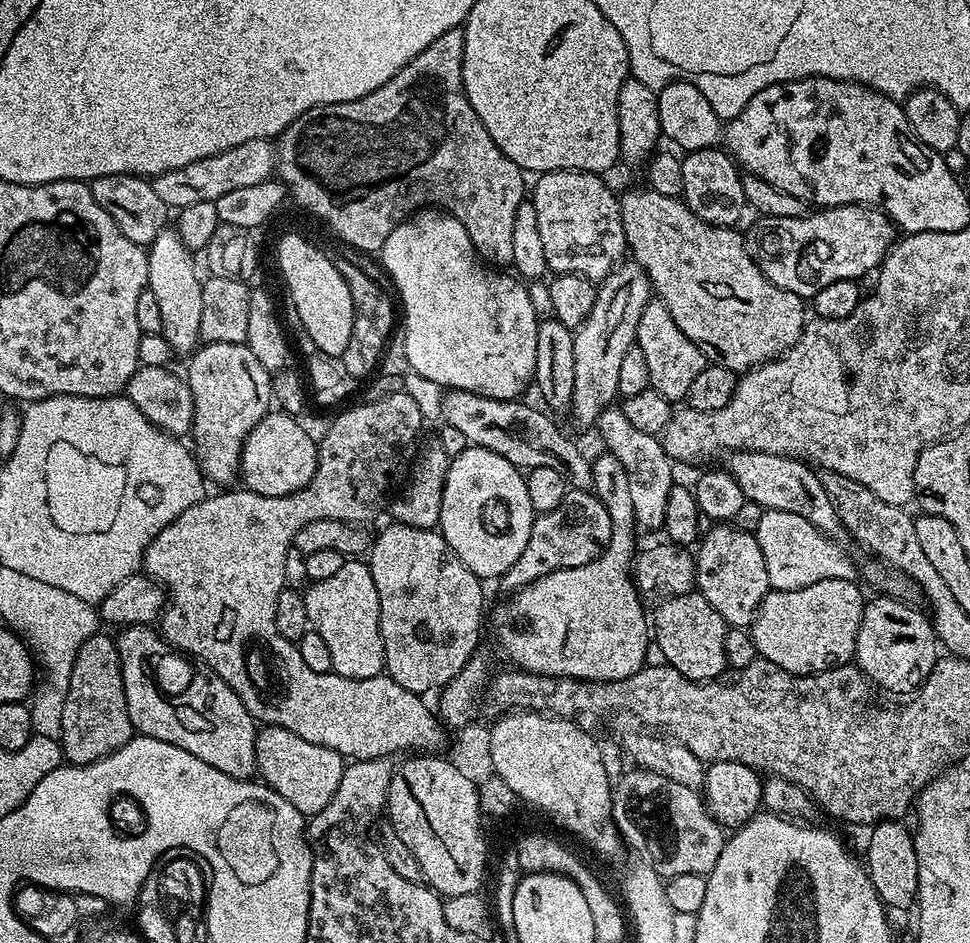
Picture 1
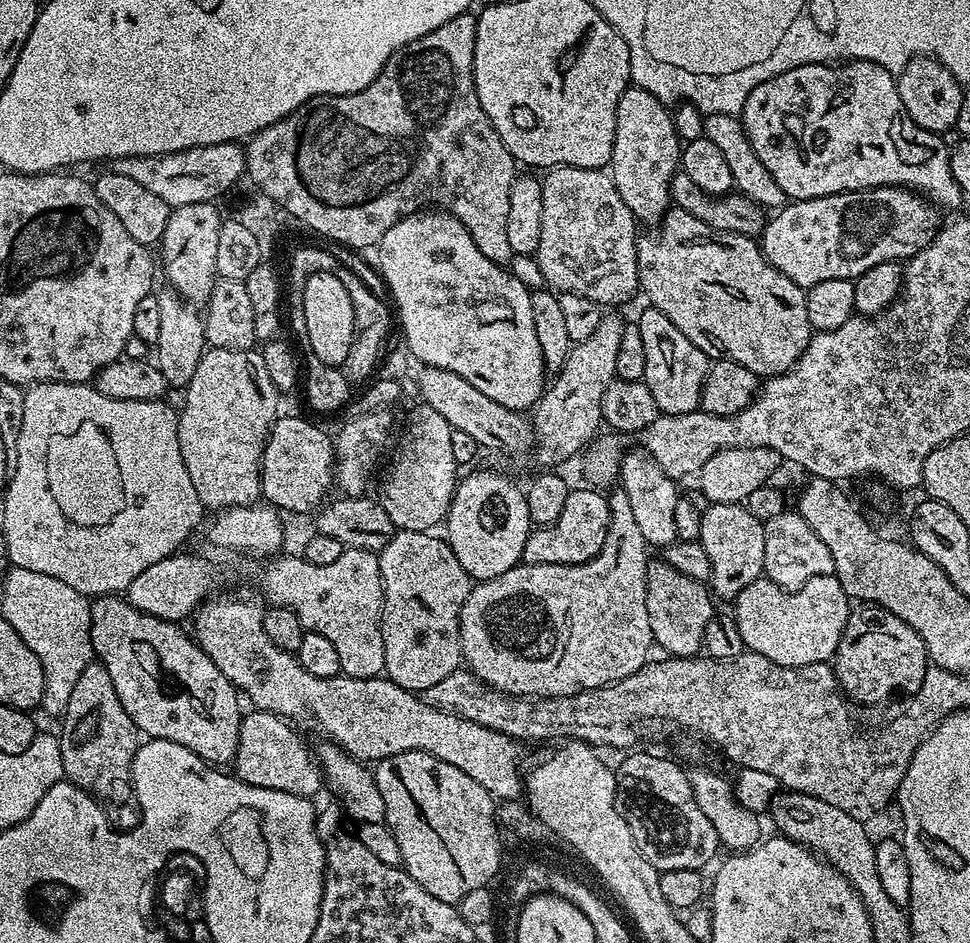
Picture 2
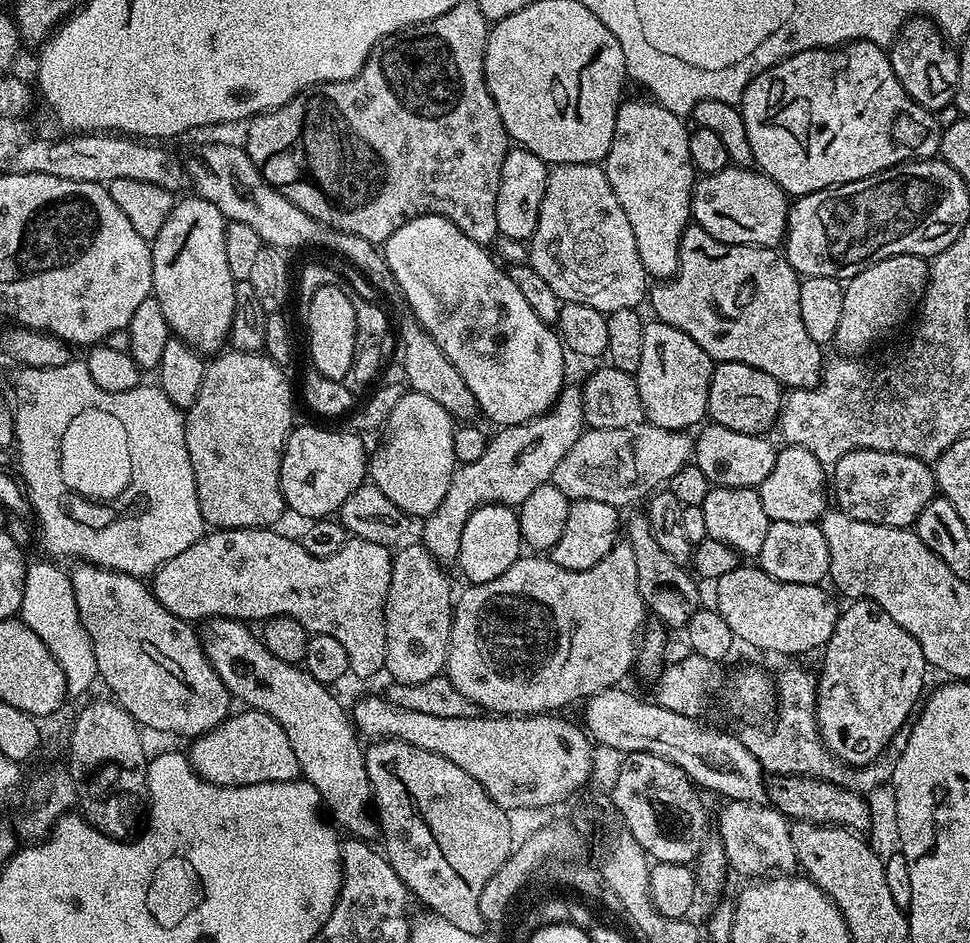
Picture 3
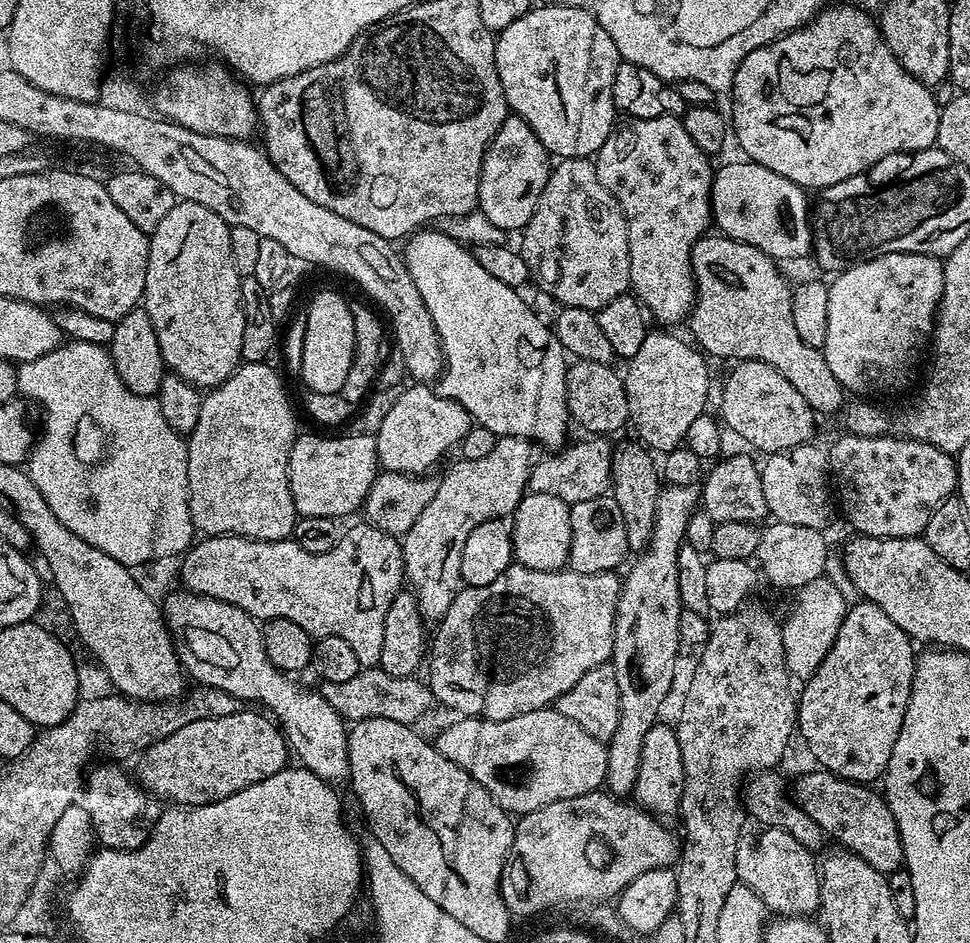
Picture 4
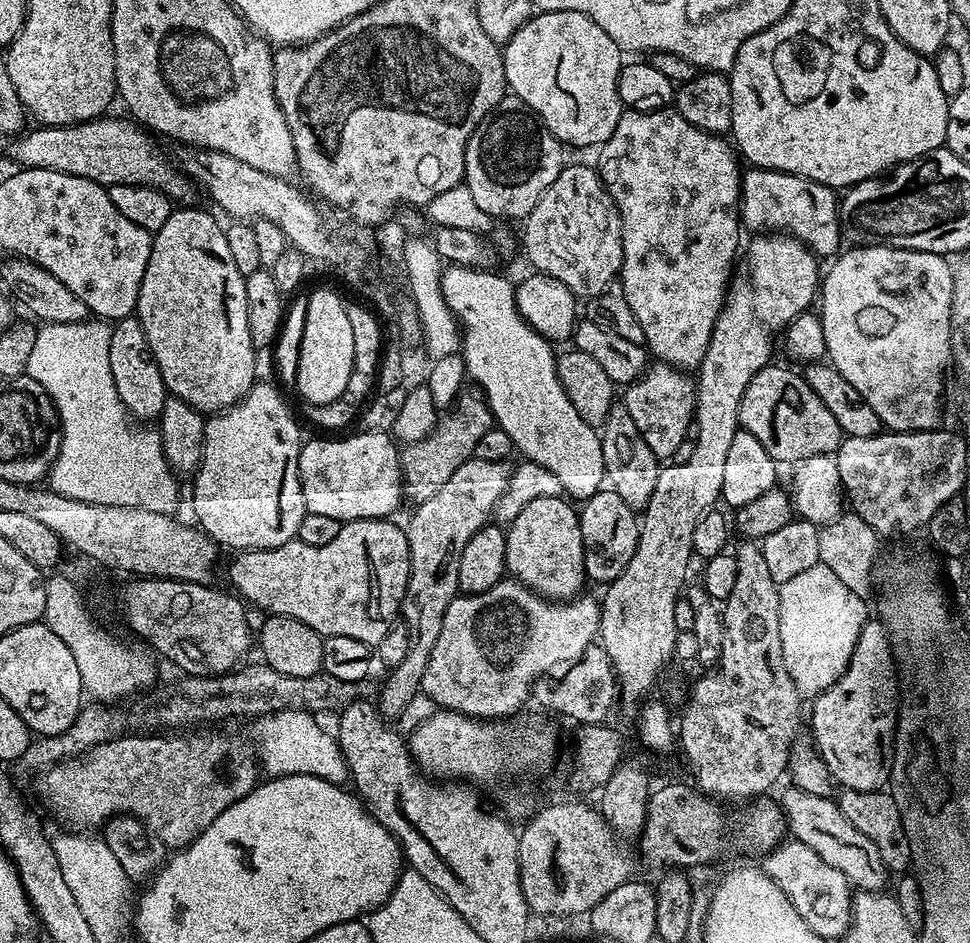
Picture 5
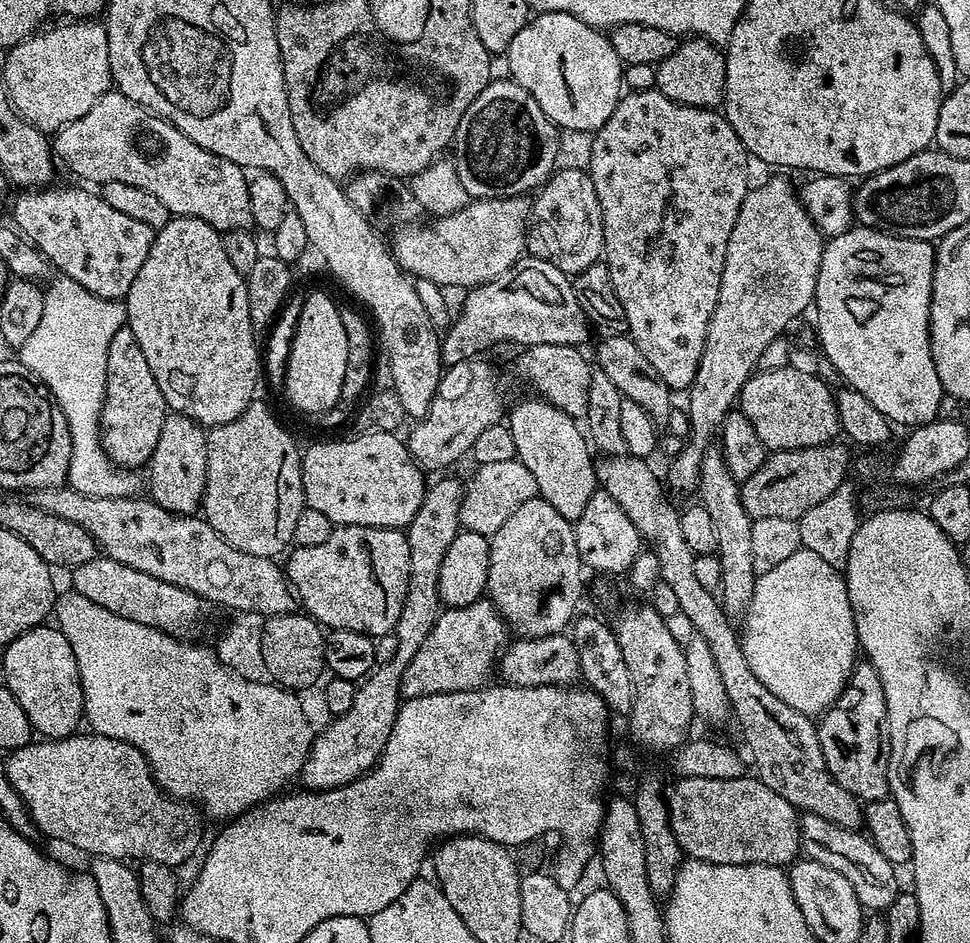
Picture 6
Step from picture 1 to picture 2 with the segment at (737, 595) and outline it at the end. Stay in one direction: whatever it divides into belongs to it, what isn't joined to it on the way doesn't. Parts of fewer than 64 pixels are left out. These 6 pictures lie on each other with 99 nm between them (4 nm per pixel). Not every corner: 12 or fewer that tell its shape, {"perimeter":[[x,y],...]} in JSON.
{"perimeter":[[708,504],[700,544],[710,588],[728,602],[764,576],[764,521]]}

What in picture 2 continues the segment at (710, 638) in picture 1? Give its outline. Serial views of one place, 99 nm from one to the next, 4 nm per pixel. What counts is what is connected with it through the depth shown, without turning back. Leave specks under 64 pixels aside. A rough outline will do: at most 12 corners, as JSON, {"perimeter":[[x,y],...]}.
{"perimeter":[[663,558],[649,559],[646,610],[655,647],[704,647],[713,593]]}

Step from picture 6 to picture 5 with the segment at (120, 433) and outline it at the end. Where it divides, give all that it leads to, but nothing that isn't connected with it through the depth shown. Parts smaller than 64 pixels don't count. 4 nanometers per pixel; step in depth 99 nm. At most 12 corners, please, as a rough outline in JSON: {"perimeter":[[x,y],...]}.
{"perimeter":[[135,315],[111,325],[110,374],[137,421],[155,421],[168,388]]}

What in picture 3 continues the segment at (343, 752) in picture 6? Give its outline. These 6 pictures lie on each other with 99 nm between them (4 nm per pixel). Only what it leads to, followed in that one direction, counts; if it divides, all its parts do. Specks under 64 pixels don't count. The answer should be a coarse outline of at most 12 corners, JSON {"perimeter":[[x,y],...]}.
{"perimeter":[[582,391],[501,427],[423,521],[437,562],[460,555],[472,512],[519,506],[585,431]]}

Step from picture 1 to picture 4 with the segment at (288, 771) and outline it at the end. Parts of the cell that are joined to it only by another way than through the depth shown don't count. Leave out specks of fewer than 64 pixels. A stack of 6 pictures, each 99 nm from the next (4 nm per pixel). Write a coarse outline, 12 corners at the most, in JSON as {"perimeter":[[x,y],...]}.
{"perimeter":[[267,715],[190,722],[141,751],[135,779],[193,808],[278,774]]}

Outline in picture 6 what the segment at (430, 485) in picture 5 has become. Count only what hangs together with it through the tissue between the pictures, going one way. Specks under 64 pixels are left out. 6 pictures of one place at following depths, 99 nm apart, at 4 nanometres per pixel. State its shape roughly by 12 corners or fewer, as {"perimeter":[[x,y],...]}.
{"perimeter":[[445,367],[430,410],[406,436],[425,473],[467,457],[505,419],[496,372]]}

